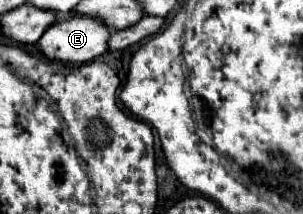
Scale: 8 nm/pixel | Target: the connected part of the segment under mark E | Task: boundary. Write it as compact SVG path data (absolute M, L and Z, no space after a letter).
M69 16L55 22L39 40L39 50L47 58L67 62L89 62L109 48L113 30L105 22L89 16Z

